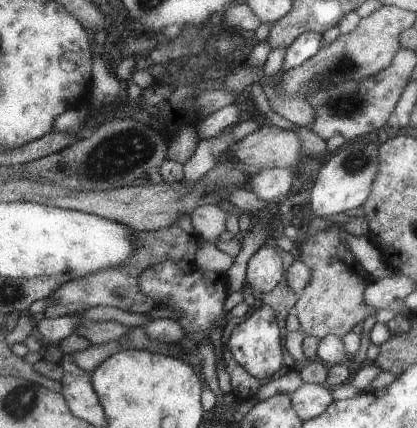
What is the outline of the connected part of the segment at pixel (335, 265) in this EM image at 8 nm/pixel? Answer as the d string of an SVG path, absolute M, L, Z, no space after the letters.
M334 224L314 235L302 236L299 259L302 264L310 267L310 280L303 290L295 296L296 318L300 323L302 334L324 338L326 335L341 337L351 328L375 313L372 306L364 304L363 292L368 283L352 268L356 262L352 252L344 246L342 236L346 236L339 224Z

